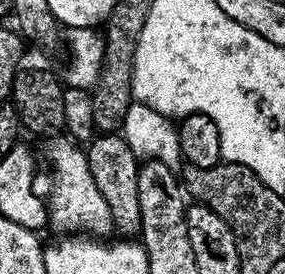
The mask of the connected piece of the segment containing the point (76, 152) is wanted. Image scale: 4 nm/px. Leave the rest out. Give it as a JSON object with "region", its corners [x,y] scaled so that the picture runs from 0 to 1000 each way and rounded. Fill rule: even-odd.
{"region":[[[228,496],[175,500],[165,522],[172,536],[158,562],[186,617],[186,682],[165,704],[168,836],[204,839],[196,850],[214,861],[368,861],[354,854],[386,850],[396,839],[389,759],[375,759],[361,701],[347,701],[347,682],[319,642],[302,551]]]}

